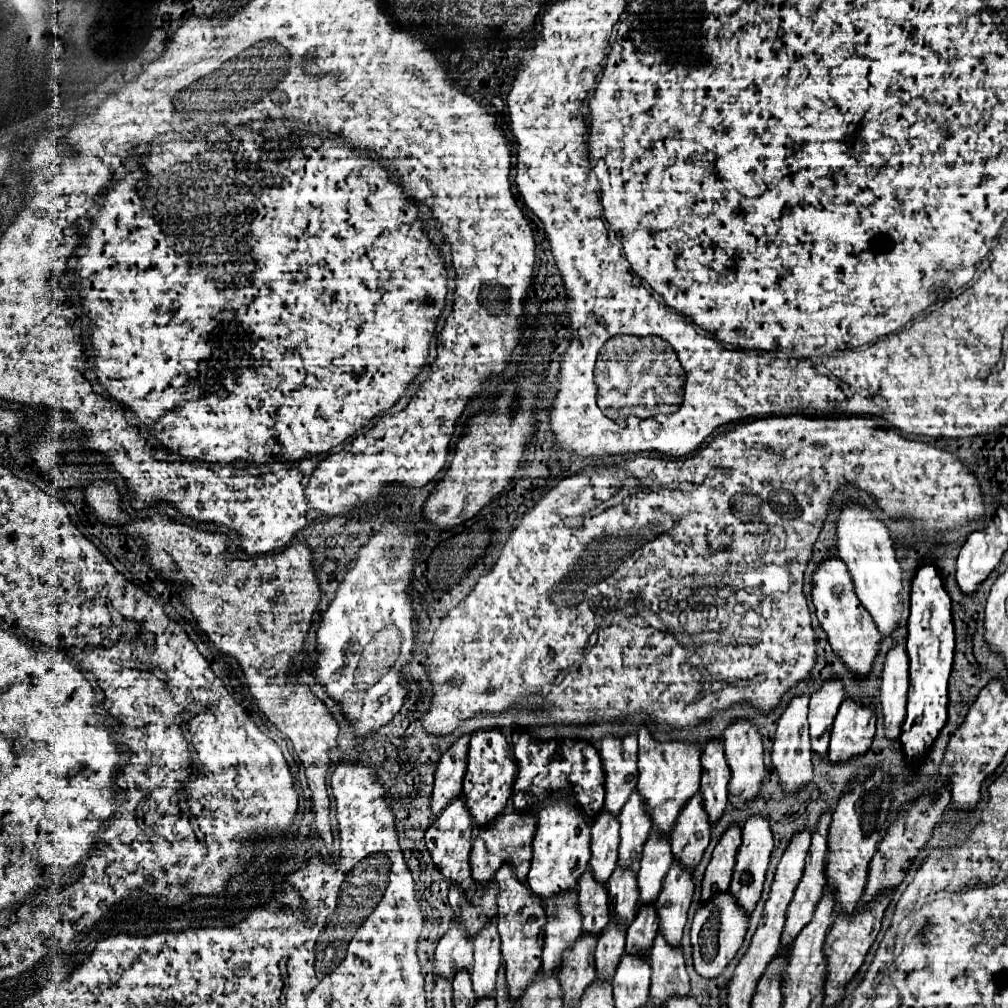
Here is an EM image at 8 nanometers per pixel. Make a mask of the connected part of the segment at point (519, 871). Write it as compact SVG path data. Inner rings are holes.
M507 809L487 829L479 829L477 837L475 837L475 849L471 851L471 873L473 873L473 879L481 887L485 887L491 881L495 881L495 873L497 873L497 869L501 865L511 863L513 869L515 869L517 879L525 883L529 867L531 867L531 857L533 857L533 849L531 849L533 835L535 835L535 815L519 815L513 809Z

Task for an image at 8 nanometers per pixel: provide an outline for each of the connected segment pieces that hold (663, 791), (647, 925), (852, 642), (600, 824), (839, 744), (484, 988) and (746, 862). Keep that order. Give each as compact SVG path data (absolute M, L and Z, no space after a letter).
M645 725L639 727L639 785L637 789L645 801L653 827L663 837L671 835L683 805L699 791L699 779L701 779L699 745L677 743L677 741L659 743L649 735Z
M653 905L639 907L635 921L627 929L625 953L631 953L631 955L635 953L635 955L649 957L651 947L653 947L653 939L657 935L657 927L659 927L659 919L657 919L655 907Z
M829 559L819 565L819 569L813 575L813 605L817 609L817 619L823 631L827 633L827 639L831 643L831 649L835 655L843 661L845 669L861 679L871 673L871 667L875 663L875 657L879 653L881 645L881 633L875 629L875 623L871 621L871 615L859 605L859 599L855 597L851 577L847 573L847 567L839 559Z
M599 813L591 823L591 861L589 869L593 879L607 885L611 873L617 867L617 847L619 847L619 823L611 813Z
M847 699L833 723L829 759L843 763L853 757L865 755L871 749L875 735L875 705L859 705Z
M495 919L489 921L489 925L475 937L475 965L471 971L471 981L477 999L489 997L493 993L497 971L503 965L495 923Z
M751 817L743 825L743 843L737 853L737 863L735 863L735 871L733 871L733 879L731 879L731 887L729 887L729 893L735 897L735 901L739 901L739 907L743 907L747 915L753 913L753 909L761 897L771 849L773 849L773 841L771 841L771 829L767 829L767 819Z

